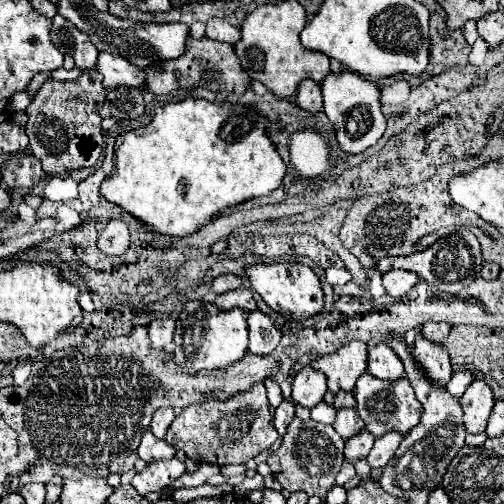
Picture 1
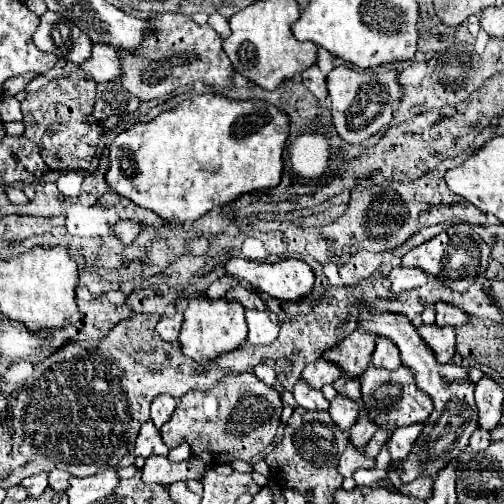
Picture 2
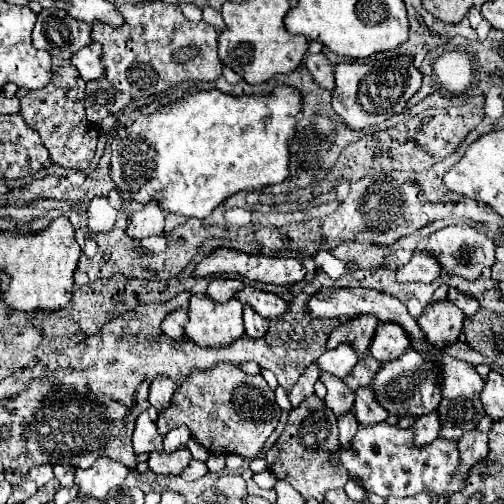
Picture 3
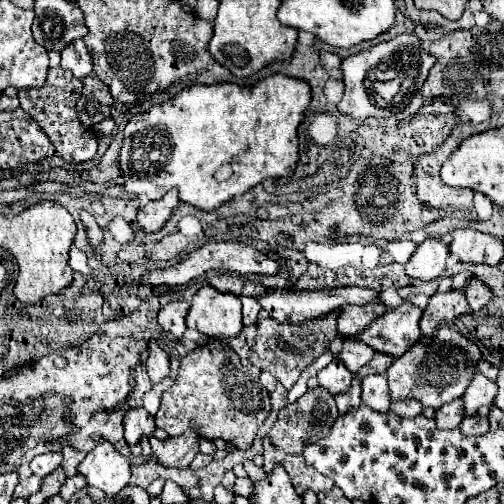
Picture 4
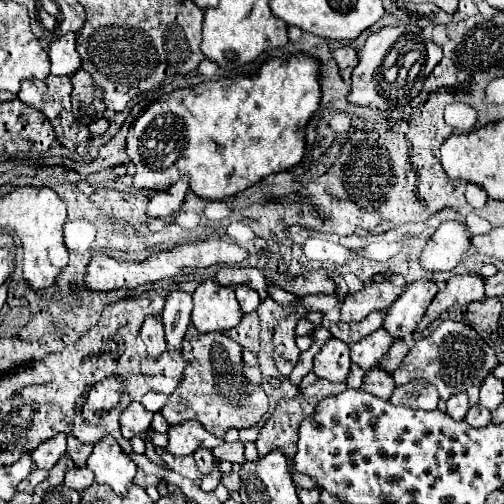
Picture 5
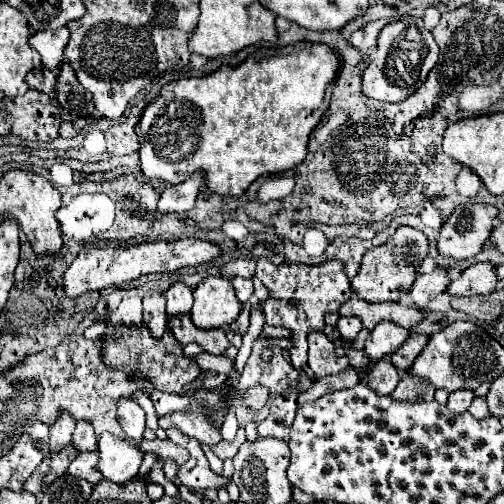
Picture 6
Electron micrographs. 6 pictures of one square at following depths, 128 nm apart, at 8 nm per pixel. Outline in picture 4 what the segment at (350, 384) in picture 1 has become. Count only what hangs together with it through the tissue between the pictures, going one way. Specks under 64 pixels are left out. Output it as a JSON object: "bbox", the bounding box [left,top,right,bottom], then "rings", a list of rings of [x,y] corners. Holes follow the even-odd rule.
{"bbox":[338,304,388,336],"rings":[[[364,304],[364,306],[348,306],[340,310],[338,316],[338,334],[350,336],[364,330],[372,320],[382,316],[388,310],[386,304]]]}

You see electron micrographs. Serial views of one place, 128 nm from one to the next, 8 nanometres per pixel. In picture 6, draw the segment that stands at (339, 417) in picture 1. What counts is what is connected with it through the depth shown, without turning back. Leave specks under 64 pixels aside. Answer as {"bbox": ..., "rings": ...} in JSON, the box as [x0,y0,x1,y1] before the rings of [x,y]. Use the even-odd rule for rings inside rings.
{"bbox":[308,332,348,378],"rings":[[[324,332],[308,334],[308,366],[312,368],[316,378],[324,378],[330,374],[338,374],[348,366],[346,356],[336,356],[334,344],[328,340]]]}

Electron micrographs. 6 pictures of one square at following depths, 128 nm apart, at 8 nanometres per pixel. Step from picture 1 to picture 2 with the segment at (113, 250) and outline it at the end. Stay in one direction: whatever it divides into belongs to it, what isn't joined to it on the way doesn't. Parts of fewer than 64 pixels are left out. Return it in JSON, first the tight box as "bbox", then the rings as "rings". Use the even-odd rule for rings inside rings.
{"bbox":[114,220,140,244],"rings":[[[120,220],[114,226],[114,232],[124,244],[132,244],[132,240],[140,234],[140,222],[138,220]]]}

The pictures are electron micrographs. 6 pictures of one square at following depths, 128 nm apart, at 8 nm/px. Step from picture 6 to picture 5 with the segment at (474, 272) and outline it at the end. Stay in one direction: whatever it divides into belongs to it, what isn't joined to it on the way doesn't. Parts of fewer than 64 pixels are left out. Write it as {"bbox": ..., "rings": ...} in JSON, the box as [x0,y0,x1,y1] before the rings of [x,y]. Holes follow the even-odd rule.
{"bbox":[322,272,484,345],"rings":[[[470,272],[470,274],[462,274],[462,276],[452,276],[446,286],[436,294],[436,298],[432,300],[432,304],[428,306],[426,314],[422,316],[420,324],[416,326],[416,332],[422,332],[424,328],[428,328],[440,314],[444,314],[446,310],[450,310],[456,300],[458,304],[468,304],[474,300],[484,300],[484,278]],[[372,312],[372,316],[366,316],[362,321],[356,323],[332,322],[326,317],[322,318],[322,326],[329,330],[333,337],[338,338],[348,345],[356,343],[370,332],[378,330],[384,322],[384,312]]]}

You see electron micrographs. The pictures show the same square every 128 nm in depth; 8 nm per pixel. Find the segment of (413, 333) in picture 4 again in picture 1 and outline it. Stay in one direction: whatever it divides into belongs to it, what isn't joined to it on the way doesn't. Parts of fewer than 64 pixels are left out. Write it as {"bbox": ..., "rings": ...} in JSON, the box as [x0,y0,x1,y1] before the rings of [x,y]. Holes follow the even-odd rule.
{"bbox":[368,344,404,380],"rings":[[[378,344],[368,350],[368,372],[380,380],[398,380],[404,376],[404,364],[388,344]]]}

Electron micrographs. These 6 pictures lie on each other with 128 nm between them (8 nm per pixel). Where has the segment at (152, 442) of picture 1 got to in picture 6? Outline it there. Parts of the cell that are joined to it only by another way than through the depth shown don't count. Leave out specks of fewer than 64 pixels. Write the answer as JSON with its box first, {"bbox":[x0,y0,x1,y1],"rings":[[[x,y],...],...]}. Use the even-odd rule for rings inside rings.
{"bbox":[118,398,144,442],"rings":[[[120,398],[118,400],[118,420],[128,438],[134,442],[142,440],[144,434],[144,410],[132,400],[132,398]]]}

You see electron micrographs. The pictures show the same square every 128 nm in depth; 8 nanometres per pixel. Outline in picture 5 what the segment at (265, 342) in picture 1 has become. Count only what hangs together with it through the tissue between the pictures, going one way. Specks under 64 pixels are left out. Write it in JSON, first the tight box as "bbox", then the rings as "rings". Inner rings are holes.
{"bbox":[236,284,260,314],"rings":[[[238,284],[236,288],[236,298],[240,302],[240,308],[248,314],[248,312],[254,312],[260,304],[260,298],[258,298],[258,292],[254,288],[248,288],[246,284]]]}

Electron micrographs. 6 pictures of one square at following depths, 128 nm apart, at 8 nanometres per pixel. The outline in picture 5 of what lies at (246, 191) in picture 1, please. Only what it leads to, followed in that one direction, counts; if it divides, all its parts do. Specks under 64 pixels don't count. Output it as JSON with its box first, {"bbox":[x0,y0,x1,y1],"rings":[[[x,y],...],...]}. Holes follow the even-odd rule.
{"bbox":[128,54,320,200],"rings":[[[304,54],[290,58],[266,60],[254,76],[238,74],[234,78],[208,80],[194,88],[180,88],[158,102],[150,104],[140,118],[134,120],[128,132],[128,156],[136,166],[134,186],[148,190],[166,190],[180,176],[190,176],[190,188],[208,200],[222,200],[264,176],[282,172],[300,164],[306,152],[306,124],[320,106],[320,60]]]}

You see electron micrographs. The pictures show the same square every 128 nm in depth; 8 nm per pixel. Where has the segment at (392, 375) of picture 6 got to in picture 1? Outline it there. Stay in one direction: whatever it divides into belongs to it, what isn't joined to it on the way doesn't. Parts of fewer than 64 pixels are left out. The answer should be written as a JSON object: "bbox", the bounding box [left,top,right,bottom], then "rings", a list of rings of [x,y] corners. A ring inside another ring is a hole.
{"bbox":[344,432,374,462],"rings":[[[358,432],[356,436],[352,436],[352,440],[346,442],[344,446],[344,456],[346,460],[350,462],[356,462],[358,458],[364,458],[368,456],[368,452],[372,450],[372,444],[374,444],[374,438],[370,432]]]}

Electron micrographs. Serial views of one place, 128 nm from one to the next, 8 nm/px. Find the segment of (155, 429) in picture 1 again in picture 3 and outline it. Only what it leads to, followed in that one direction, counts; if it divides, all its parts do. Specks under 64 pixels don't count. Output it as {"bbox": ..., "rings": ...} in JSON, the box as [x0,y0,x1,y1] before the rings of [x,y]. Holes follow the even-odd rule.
{"bbox":[150,376,174,412],"rings":[[[156,376],[150,384],[150,404],[160,412],[170,404],[170,398],[174,394],[174,382],[168,380],[168,376]]]}

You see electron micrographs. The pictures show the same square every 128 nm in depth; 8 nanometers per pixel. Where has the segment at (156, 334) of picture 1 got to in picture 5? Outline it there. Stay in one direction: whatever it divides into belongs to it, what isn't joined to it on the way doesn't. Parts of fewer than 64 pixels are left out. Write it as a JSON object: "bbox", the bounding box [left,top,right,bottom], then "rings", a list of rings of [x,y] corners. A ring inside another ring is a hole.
{"bbox":[162,290,192,352],"rings":[[[174,290],[166,296],[162,310],[166,342],[174,346],[178,352],[182,352],[182,340],[190,324],[190,312],[192,312],[192,296],[188,292]]]}

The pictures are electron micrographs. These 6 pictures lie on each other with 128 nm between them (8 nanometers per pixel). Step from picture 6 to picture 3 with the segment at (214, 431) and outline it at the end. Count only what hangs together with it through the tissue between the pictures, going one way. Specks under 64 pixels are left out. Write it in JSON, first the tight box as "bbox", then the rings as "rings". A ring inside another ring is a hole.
{"bbox":[148,446,192,476],"rings":[[[180,446],[174,452],[152,452],[148,458],[150,470],[156,474],[164,474],[164,476],[178,476],[188,462],[192,460],[192,454],[188,450],[188,446]]]}

